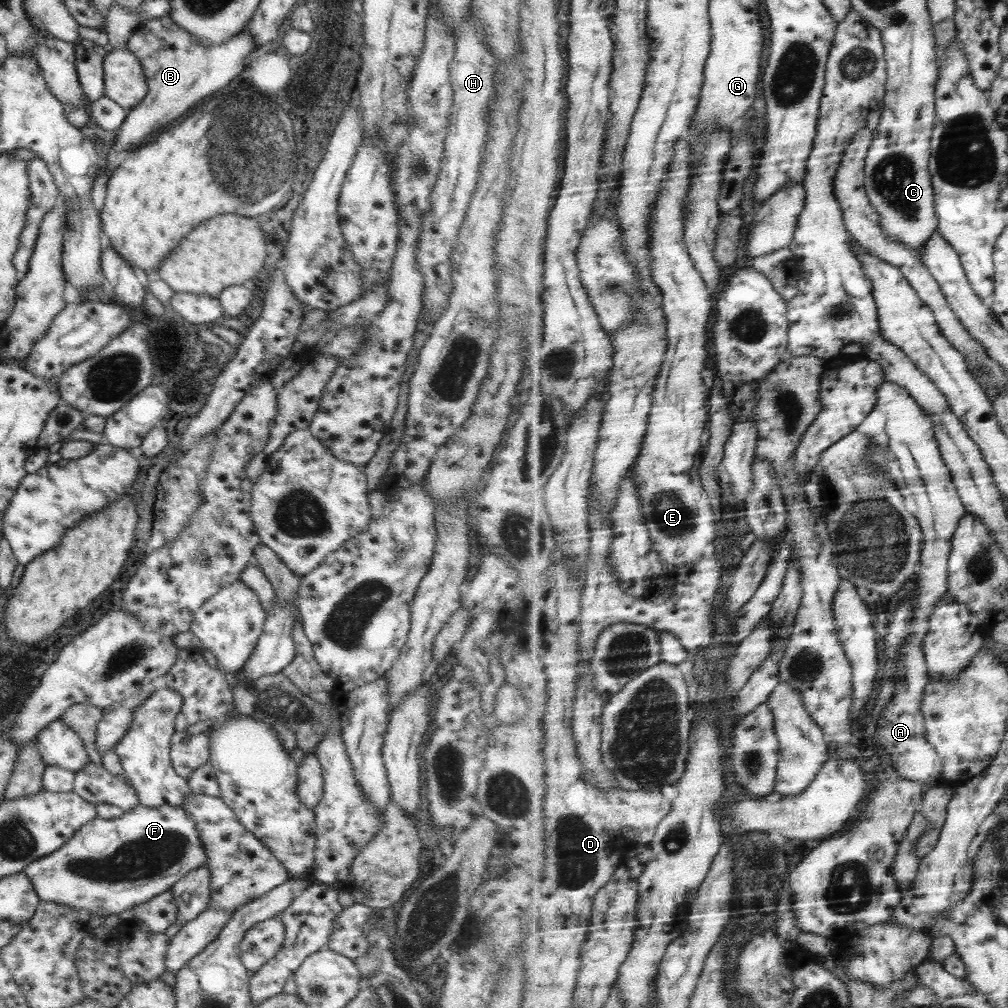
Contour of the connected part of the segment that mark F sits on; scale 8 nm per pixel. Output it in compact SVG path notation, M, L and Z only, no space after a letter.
M138 803L121 817L96 817L83 824L58 850L41 856L23 870L42 901L62 904L72 911L85 911L92 916L120 915L153 897L171 891L172 886L192 869L206 865L208 855L196 831L196 821L182 807L170 805L148 808Z

